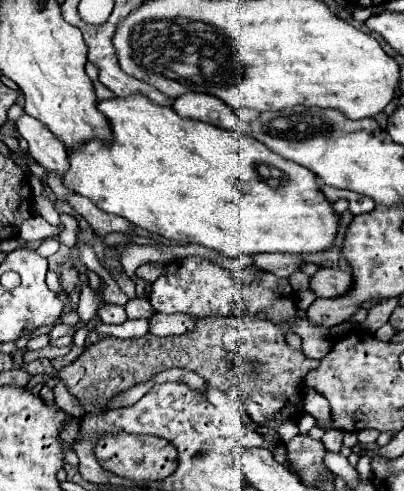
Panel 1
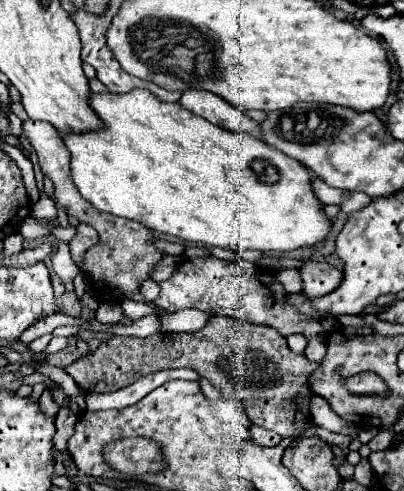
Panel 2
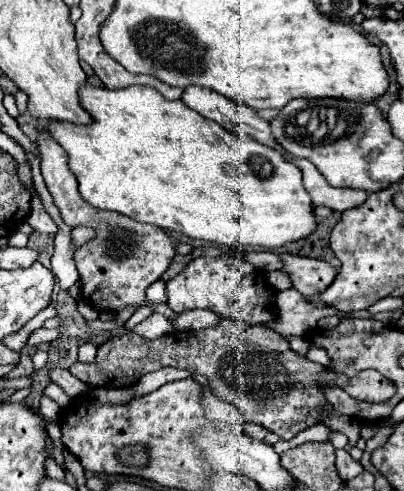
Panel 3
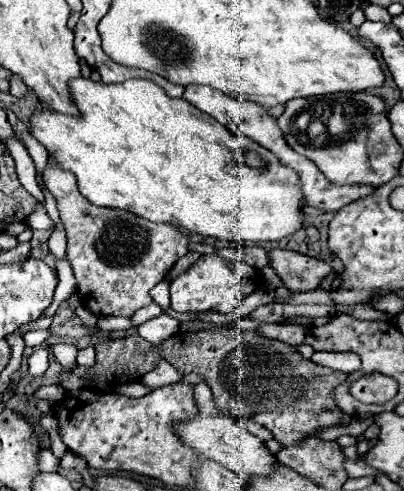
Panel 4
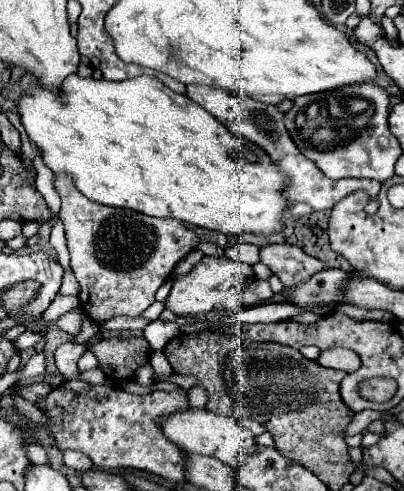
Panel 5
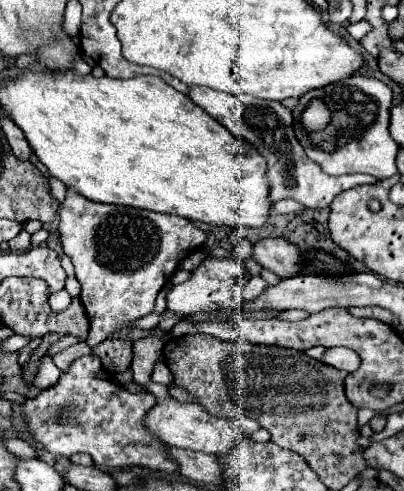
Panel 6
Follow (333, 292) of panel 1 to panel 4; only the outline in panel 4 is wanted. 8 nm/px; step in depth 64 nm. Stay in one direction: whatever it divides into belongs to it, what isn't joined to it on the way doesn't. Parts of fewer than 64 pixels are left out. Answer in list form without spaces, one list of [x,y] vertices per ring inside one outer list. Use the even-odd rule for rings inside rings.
[[[286,248],[268,250],[268,262],[288,290],[316,290],[320,280],[332,270],[318,258]]]

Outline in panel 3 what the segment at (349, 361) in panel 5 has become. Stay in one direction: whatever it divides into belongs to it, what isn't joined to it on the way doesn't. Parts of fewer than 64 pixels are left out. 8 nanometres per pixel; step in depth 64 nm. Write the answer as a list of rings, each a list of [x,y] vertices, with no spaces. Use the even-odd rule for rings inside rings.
[[[314,344],[310,346],[308,358],[310,358],[312,362],[318,362],[318,364],[326,366],[326,368],[332,368],[332,366],[336,366],[336,364],[334,364],[334,360],[328,356],[328,352],[326,352],[326,350],[322,350],[322,348],[316,348]]]

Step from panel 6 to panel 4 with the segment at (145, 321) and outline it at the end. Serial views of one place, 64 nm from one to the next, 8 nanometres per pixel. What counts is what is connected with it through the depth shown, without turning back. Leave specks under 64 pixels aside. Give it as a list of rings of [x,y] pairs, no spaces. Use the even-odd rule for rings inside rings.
[[[121,316],[99,317],[96,326],[100,328],[100,330],[104,330],[104,332],[112,332],[112,330],[130,330],[130,328],[134,328],[134,324],[132,324],[130,318]]]

